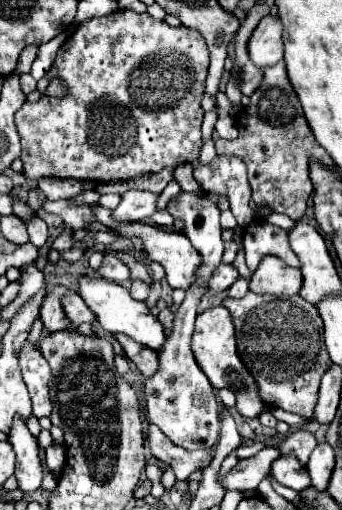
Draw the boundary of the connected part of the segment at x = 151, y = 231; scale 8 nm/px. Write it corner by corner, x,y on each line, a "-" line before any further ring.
95,205
93,209
95,209
95,215
97,215
97,221
107,225
109,229
117,231
121,237
127,237
127,239
139,237
139,239
143,239
143,245
149,253
149,259
163,265
165,277
167,277
171,287
189,289
195,283
195,273
197,273
197,267
199,267
201,259
199,259
199,253
195,251
195,247
191,247
191,241
183,233
175,233
175,231
155,227
155,225
149,225
149,223
115,223
113,217
111,217
111,209
105,209
101,205

